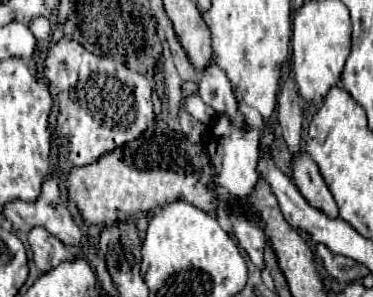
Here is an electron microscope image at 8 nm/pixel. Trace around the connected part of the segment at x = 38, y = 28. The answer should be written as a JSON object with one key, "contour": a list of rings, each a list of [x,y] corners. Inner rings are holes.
{"contour":[[[34,18],[34,22],[30,24],[30,30],[38,40],[48,40],[52,34],[52,26],[46,18]]]}

